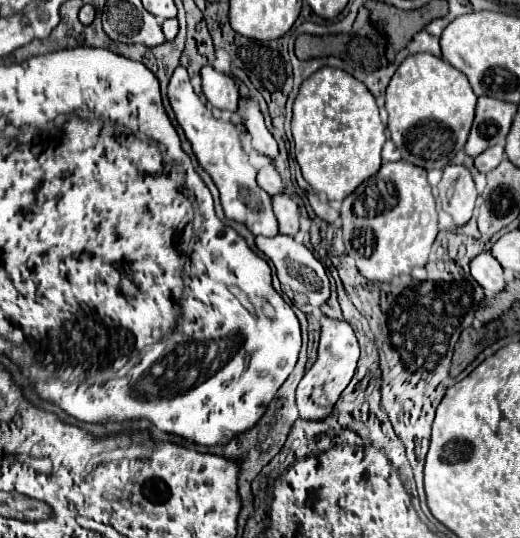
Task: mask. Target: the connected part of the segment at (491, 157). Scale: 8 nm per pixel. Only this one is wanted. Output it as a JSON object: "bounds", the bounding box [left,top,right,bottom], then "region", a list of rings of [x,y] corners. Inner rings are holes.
{"bounds":[474,144,504,172],"region":[[[498,144],[498,146],[490,148],[490,150],[484,150],[480,156],[476,156],[474,164],[476,164],[478,172],[490,172],[502,162],[502,158],[504,158],[504,146]]]}

